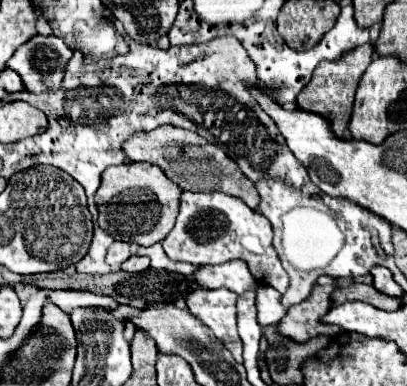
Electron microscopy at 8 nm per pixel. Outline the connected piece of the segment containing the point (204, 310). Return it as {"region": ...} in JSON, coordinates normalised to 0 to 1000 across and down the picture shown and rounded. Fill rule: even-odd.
{"region":[[[545,744],[486,749],[457,769],[457,790],[467,811],[516,847],[531,878],[575,915],[575,930],[595,940],[595,878],[580,847],[580,775],[585,764]]]}

